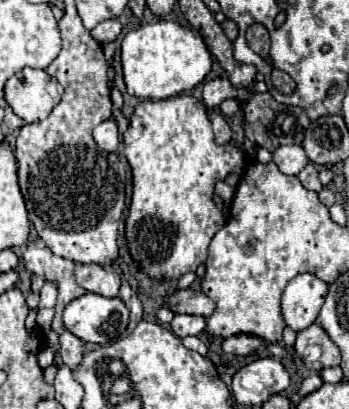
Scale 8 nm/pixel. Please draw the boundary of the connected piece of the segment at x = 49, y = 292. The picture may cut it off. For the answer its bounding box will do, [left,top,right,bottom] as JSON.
[38,281,58,308]

